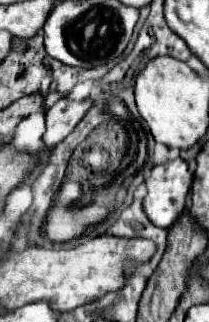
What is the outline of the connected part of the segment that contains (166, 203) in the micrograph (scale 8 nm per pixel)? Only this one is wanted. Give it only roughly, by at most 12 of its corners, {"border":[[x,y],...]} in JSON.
{"border":[[177,157],[147,177],[143,209],[171,227],[187,209],[193,173]]}

